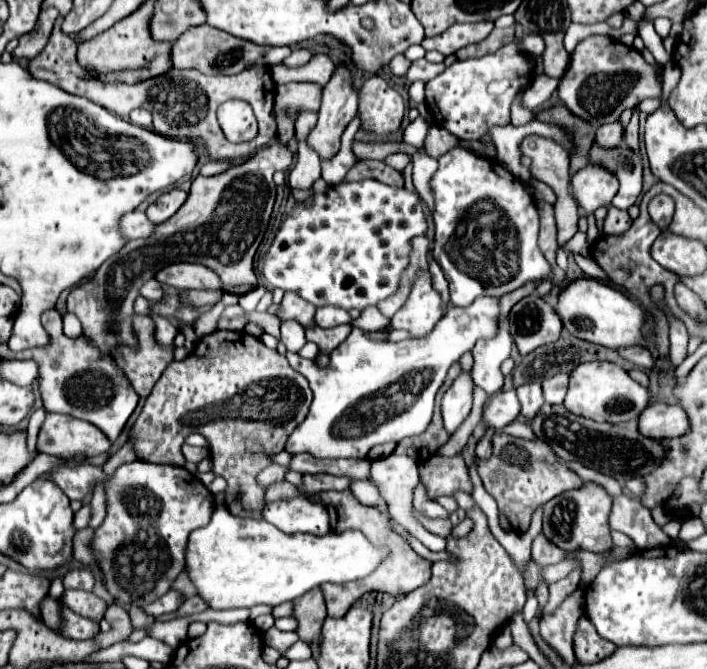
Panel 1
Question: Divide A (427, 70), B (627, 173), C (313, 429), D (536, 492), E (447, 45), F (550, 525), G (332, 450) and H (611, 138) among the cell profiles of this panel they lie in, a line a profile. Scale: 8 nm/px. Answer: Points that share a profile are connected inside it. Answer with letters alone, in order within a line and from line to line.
A
B
C G
D
E
F
H

